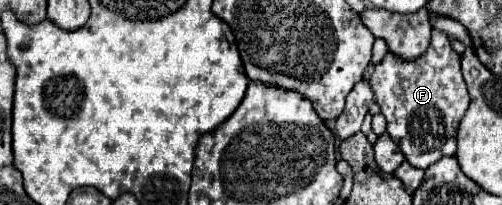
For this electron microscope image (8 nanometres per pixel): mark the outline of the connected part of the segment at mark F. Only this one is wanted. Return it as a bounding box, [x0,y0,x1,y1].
[369,30,469,170]

